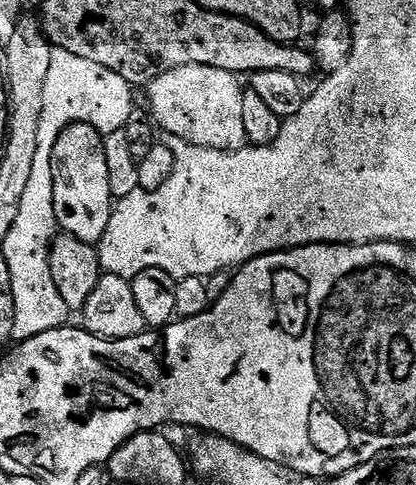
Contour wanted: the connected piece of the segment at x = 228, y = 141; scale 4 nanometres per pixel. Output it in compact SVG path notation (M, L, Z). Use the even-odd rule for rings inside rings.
M181 66L164 74L146 86L151 100L151 113L163 133L177 135L185 143L209 147L217 151L242 149L248 144L242 115L244 86L234 73L209 66Z

